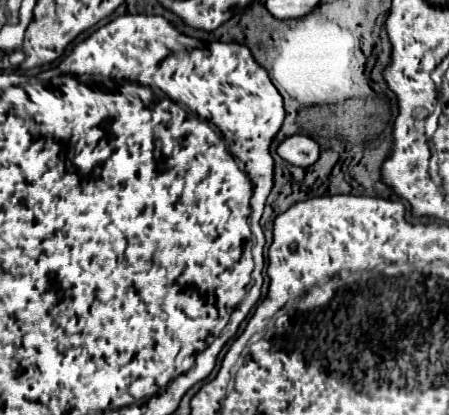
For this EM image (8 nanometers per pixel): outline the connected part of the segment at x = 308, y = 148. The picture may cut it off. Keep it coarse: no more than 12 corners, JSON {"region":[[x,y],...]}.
{"region":[[302,133],[286,137],[276,153],[298,167],[318,159],[318,143]]}

